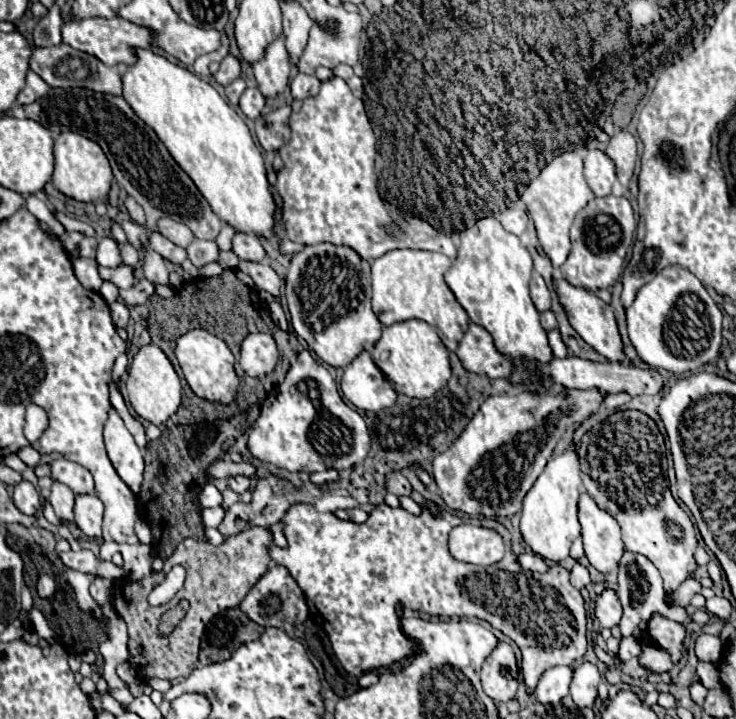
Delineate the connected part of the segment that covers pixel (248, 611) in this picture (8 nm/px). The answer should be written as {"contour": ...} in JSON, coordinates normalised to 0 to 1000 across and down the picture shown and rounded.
{"contour":[[[371,786],[363,791],[363,797],[346,811],[346,816],[336,825],[336,830],[327,836],[325,847],[349,869],[355,872],[376,872],[393,883],[398,883],[398,875],[406,864],[414,864],[420,850],[414,839],[412,822],[404,816],[393,794],[382,786]]]}

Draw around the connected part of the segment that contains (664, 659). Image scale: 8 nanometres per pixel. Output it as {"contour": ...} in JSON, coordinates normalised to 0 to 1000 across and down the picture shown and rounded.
{"contour":[[[876,897],[876,900],[874,900],[871,922],[874,922],[879,930],[890,933],[890,936],[906,936],[906,933],[914,928],[912,914],[906,911],[906,905],[901,905],[901,903],[890,900],[890,897]]]}

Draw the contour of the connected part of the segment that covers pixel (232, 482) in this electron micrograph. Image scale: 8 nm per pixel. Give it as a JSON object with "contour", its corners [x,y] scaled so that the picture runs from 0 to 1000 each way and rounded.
{"contour":[[[317,661],[317,663],[308,666],[308,672],[311,672],[311,677],[314,677],[319,686],[325,686],[325,688],[338,680],[338,666],[330,663],[330,661]]]}

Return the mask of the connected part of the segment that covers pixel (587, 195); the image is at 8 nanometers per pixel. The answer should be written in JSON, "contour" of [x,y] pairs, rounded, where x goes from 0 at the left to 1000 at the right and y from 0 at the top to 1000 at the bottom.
{"contour":[[[765,213],[754,218],[749,227],[738,232],[732,246],[727,246],[713,268],[708,271],[719,299],[727,307],[730,330],[732,338],[740,349],[740,355],[749,360],[751,371],[762,371],[776,349],[776,335],[773,335],[773,318],[781,305],[781,299],[806,277],[806,266],[798,260],[795,246],[792,246],[792,224],[784,213]]]}

